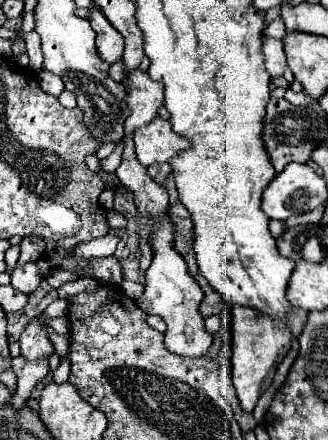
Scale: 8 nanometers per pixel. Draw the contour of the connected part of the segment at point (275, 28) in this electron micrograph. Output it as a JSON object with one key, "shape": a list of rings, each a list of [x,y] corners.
{"shape":[[[280,17],[274,19],[274,21],[270,23],[270,27],[264,29],[264,35],[268,35],[268,37],[276,37],[276,39],[282,39],[284,33],[286,33],[286,29],[284,29],[284,21],[280,21]]]}

